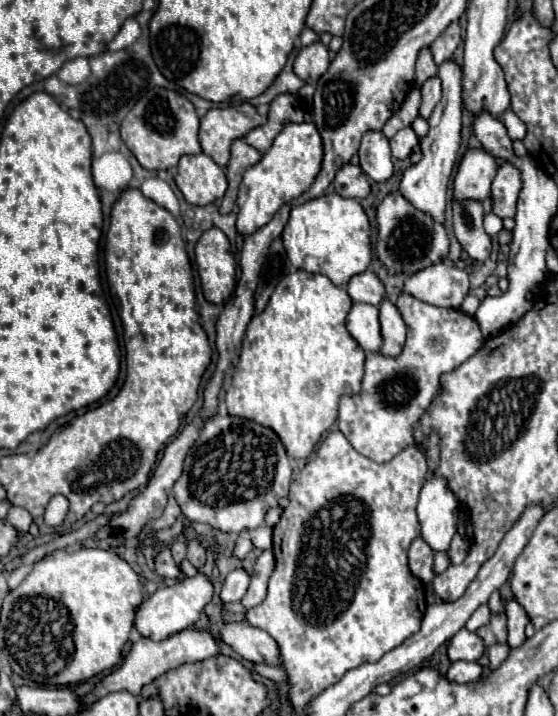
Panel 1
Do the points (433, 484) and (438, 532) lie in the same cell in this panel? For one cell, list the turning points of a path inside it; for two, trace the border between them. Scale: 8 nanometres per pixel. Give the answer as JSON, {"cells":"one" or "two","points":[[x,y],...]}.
{"cells":"one","points":[[439,503],[440,531]]}

